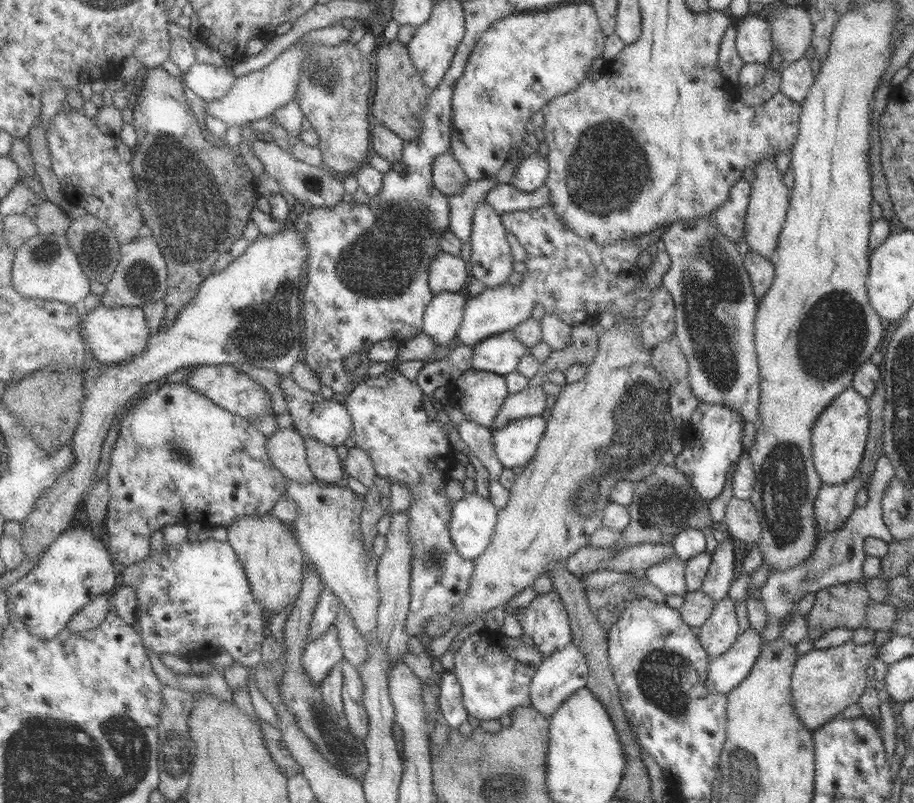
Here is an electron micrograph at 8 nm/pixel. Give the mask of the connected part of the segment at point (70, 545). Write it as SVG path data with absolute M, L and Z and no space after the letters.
M87 521L73 524L84 528L69 527L58 541L45 549L41 561L29 574L4 591L14 604L16 616L41 640L59 636L68 628L69 620L84 611L97 596L113 593L117 586L115 560L105 542L93 536Z

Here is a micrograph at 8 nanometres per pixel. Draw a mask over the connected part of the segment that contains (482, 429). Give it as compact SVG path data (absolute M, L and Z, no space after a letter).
M465 419L458 426L458 432L470 451L477 454L477 458L490 474L491 481L498 481L506 466L501 463L498 457L493 429L473 420Z

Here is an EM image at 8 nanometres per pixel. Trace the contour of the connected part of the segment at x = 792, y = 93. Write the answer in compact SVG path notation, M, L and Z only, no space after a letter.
M802 57L786 64L781 69L778 91L801 104L814 79L814 74L808 66L808 60Z

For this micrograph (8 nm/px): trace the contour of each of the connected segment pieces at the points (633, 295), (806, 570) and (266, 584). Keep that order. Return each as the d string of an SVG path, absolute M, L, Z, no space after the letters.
M551 204L503 213L502 221L507 232L515 233L526 248L529 257L524 263L528 272L517 285L507 281L499 287L487 287L479 295L470 296L455 344L473 348L490 336L514 330L533 316L535 306L542 306L548 314L557 314L574 327L594 323L597 314L605 310L611 312L614 322L631 318L635 336L639 336L639 342L649 351L674 334L674 309L667 289L663 285L649 290L641 288L643 274L641 268L635 266L639 248L633 238L597 245L567 227Z
M881 454L876 461L875 469L870 475L866 487L868 500L864 506L854 508L847 521L838 530L825 532L818 538L815 549L799 566L793 566L793 568L787 568L783 571L769 572L766 582L759 588L760 602L764 605L767 616L765 629L761 631L763 643L780 638L780 620L788 618L793 611L793 606L808 592L816 593L818 590L837 584L863 580L861 564L863 564L865 558L865 551L863 551L865 538L879 538L887 544L891 542L892 537L887 526L883 523L880 506L881 498L884 496L883 492L894 478L893 468L888 464L886 458L885 454Z
M272 513L267 515L249 515L241 516L236 522L227 527L228 541L233 549L238 553L239 558L245 564L247 576L250 581L250 588L253 588L253 594L258 604L265 612L265 616L281 612L287 606L294 606L302 595L304 585L305 562L307 560L303 549L299 547L297 538L294 536L292 524L283 523L279 516Z

